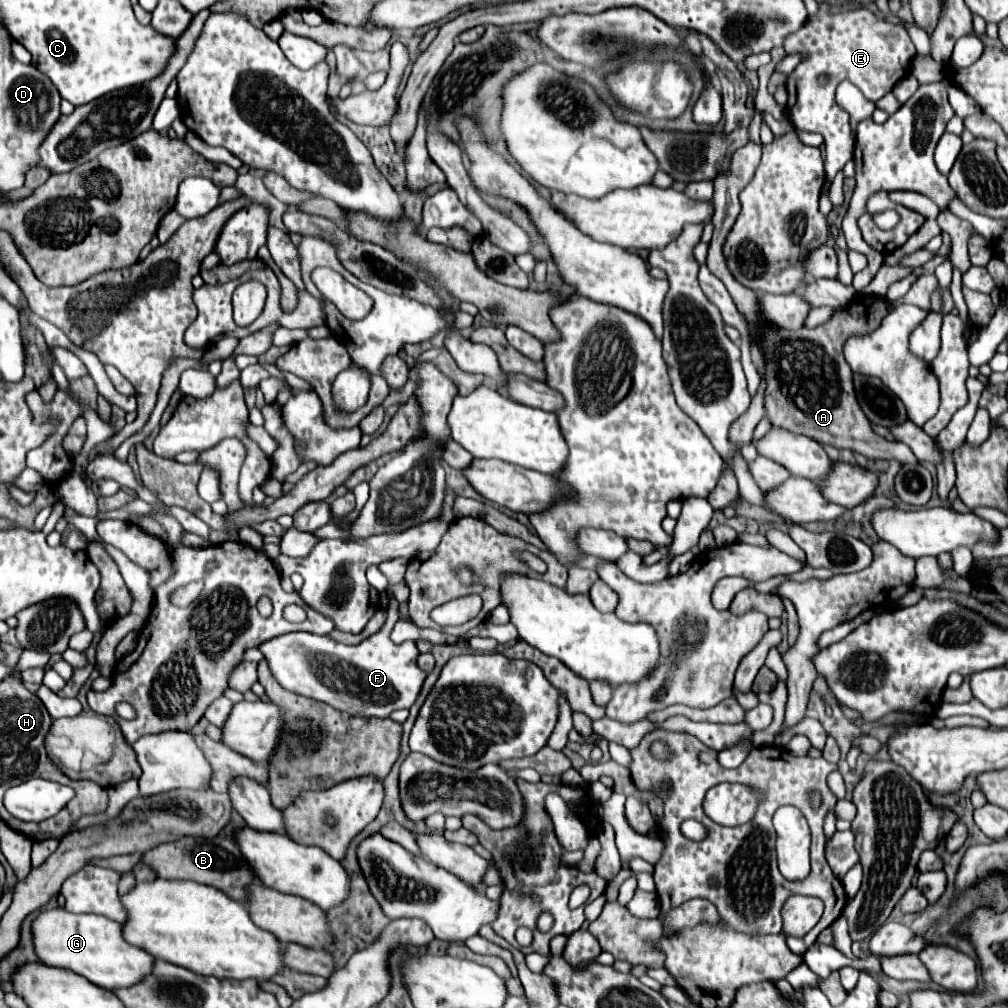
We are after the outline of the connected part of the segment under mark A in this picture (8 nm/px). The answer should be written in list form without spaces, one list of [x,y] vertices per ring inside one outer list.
[[[745,145],[737,149],[729,159],[729,169],[721,171],[715,177],[715,215],[713,215],[713,239],[709,243],[707,253],[707,267],[709,271],[723,281],[727,287],[733,303],[737,305],[737,311],[745,317],[751,345],[759,345],[765,359],[765,415],[773,427],[787,429],[791,433],[807,435],[823,445],[833,445],[837,449],[851,449],[855,453],[861,453],[865,457],[873,459],[897,459],[899,463],[917,461],[913,451],[901,443],[901,441],[887,441],[873,433],[869,419],[857,405],[855,389],[853,389],[853,371],[849,363],[843,357],[843,345],[849,337],[861,337],[877,329],[881,319],[893,305],[899,305],[899,301],[889,303],[883,297],[867,297],[857,295],[849,305],[847,311],[837,313],[827,323],[823,323],[817,329],[779,329],[771,325],[765,317],[761,317],[761,305],[759,295],[741,283],[735,281],[731,275],[723,245],[729,235],[729,229],[733,227],[737,215],[739,215],[739,191],[751,181],[753,169],[757,169],[757,161],[761,159],[761,147],[757,145]]]

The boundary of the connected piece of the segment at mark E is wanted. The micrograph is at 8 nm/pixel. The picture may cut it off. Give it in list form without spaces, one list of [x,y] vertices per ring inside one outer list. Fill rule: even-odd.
[[[821,5],[819,13],[815,17],[809,17],[805,21],[803,29],[793,33],[793,37],[789,37],[789,41],[785,41],[785,45],[787,45],[785,47],[787,53],[807,53],[807,57],[795,67],[795,71],[787,79],[789,119],[793,121],[793,125],[797,129],[815,131],[815,133],[823,135],[823,139],[825,139],[825,175],[827,175],[827,181],[833,181],[835,175],[845,167],[845,163],[853,159],[853,149],[855,149],[853,129],[851,129],[851,125],[845,125],[847,113],[841,111],[841,107],[835,101],[837,85],[847,79],[855,87],[859,87],[867,99],[879,101],[885,93],[889,93],[895,87],[895,83],[899,79],[908,75],[910,68],[908,61],[911,61],[916,54],[915,46],[911,43],[907,31],[903,27],[889,25],[883,19],[877,19],[869,9],[855,9],[855,11],[847,11],[847,13],[831,13],[827,5]],[[819,75],[829,77],[827,85],[817,83]]]

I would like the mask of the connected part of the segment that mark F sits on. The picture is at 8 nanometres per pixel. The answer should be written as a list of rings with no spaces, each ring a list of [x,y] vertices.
[[[379,631],[359,645],[345,645],[327,635],[285,633],[259,645],[271,673],[289,691],[323,701],[339,711],[365,717],[389,717],[391,711],[411,709],[427,671],[417,665],[419,649],[415,641],[395,645],[387,631]]]

